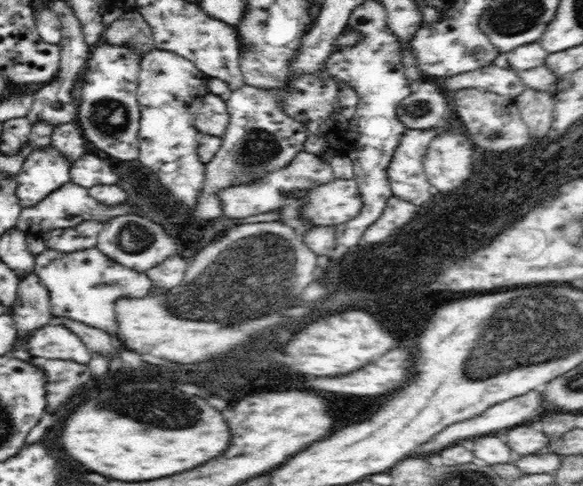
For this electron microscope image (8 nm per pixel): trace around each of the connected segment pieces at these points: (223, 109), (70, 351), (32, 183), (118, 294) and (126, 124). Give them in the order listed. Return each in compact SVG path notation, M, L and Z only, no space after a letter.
M208 93L202 97L202 106L196 114L195 125L198 132L221 137L227 129L229 114L227 104L215 94Z
M46 324L44 328L34 330L34 334L30 334L30 336L26 336L26 338L30 338L30 340L28 340L28 350L30 350L30 354L32 354L33 358L36 358L37 362L42 361L38 360L38 358L50 358L73 361L86 366L90 363L91 350L74 331L70 331L68 327L64 327L62 324Z
M46 146L33 152L26 158L20 174L16 174L16 196L23 208L36 206L50 196L56 188L70 183L68 159L53 146Z
M97 247L76 252L58 252L46 248L44 252L34 255L35 275L47 288L51 313L55 320L69 318L91 328L103 330L112 337L118 336L118 319L114 311L114 302L118 298L144 298L154 288L154 283L136 270L130 270L106 258Z
M102 44L91 51L82 76L81 102L76 116L80 129L98 150L120 160L136 160L139 156L141 113L135 96L142 57L134 47Z

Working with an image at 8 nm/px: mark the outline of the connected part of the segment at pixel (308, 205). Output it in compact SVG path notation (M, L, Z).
M334 178L306 192L300 218L314 226L334 226L356 218L364 206L358 185L352 178Z

